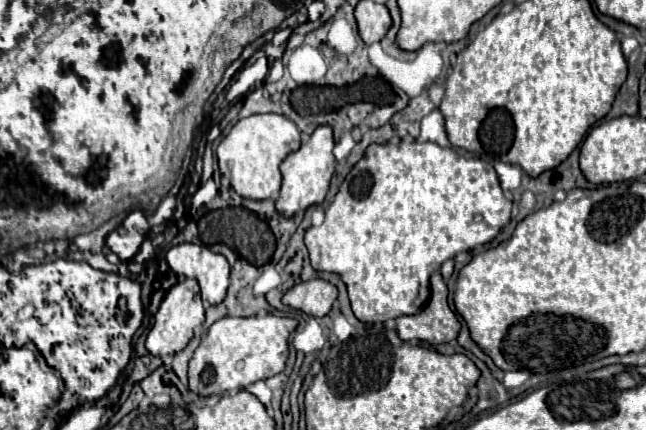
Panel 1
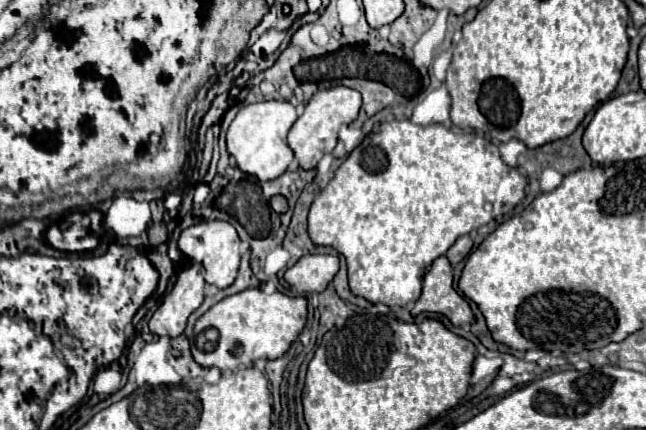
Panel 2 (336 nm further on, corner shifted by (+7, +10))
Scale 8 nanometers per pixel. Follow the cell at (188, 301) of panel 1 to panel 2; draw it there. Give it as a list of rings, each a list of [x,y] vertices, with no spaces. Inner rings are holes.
[[[191,265],[177,275],[173,289],[165,295],[161,307],[153,313],[149,329],[155,335],[179,337],[185,329],[187,317],[203,303],[205,279],[199,265]]]

